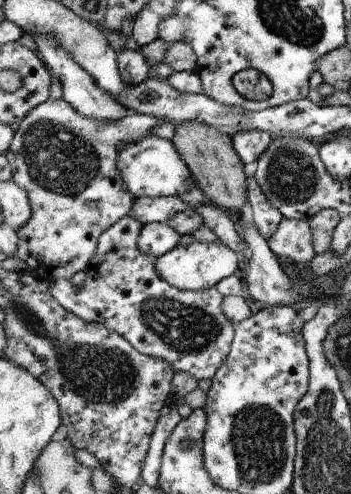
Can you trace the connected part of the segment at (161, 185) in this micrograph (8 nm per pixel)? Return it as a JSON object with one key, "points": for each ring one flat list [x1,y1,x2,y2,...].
{"points":[[154,133,121,147,120,169,128,189,137,198,181,196,189,191,193,183,193,174,173,142]]}

